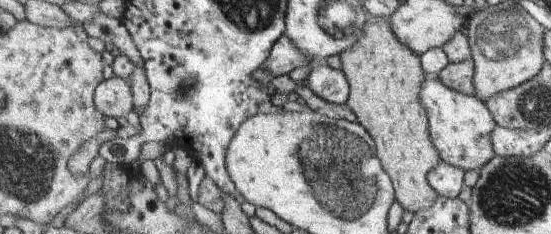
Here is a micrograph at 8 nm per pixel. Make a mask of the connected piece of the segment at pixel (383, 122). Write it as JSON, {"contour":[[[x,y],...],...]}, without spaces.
{"contour":[[[390,17],[367,20],[358,42],[339,58],[351,86],[347,106],[376,138],[380,160],[395,183],[397,201],[413,214],[431,207],[440,195],[432,188],[428,173],[442,158],[431,137],[427,108],[421,101],[423,84],[428,77],[422,68],[422,58],[399,39]]]}

